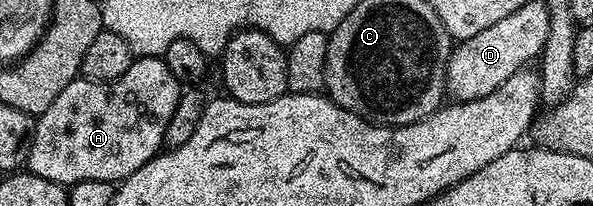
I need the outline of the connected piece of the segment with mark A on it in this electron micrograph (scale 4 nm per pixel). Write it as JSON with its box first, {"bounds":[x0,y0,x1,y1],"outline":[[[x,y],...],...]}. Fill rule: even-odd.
{"bounds":[26,56,181,187],"outline":[[[162,56],[140,57],[115,81],[89,81],[76,79],[49,103],[46,111],[38,114],[33,135],[33,147],[29,147],[26,172],[41,175],[53,183],[70,187],[85,179],[101,179],[118,183],[124,181],[133,171],[145,167],[149,159],[158,157],[164,148],[165,127],[173,119],[173,107],[177,107],[181,82],[169,71]]]}

